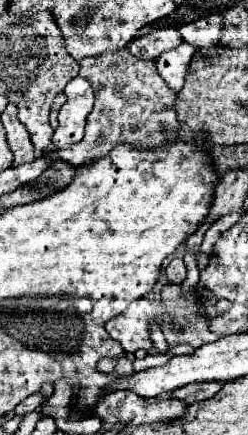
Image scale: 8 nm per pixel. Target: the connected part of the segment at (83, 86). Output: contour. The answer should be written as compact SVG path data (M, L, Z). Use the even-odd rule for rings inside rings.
M76 76L74 80L70 80L64 88L64 94L66 94L66 102L58 114L60 126L58 130L54 130L54 136L52 136L52 142L56 148L76 144L84 138L86 118L94 106L92 86L82 76Z

